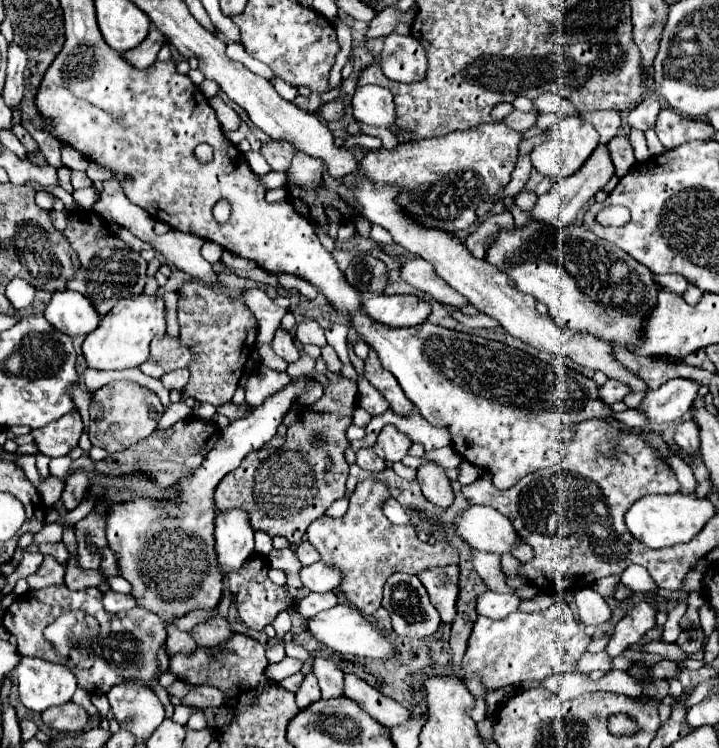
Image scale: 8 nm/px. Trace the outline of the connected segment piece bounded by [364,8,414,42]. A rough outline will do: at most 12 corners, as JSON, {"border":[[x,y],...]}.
{"border":[[386,8],[368,24],[364,40],[388,36],[398,22],[412,24],[414,14]]}

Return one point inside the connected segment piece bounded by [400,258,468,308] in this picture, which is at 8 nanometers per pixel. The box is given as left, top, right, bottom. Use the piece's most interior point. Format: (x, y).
(418, 273)

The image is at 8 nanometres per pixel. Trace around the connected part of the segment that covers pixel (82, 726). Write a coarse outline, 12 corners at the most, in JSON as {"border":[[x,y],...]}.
{"border":[[74,702],[44,710],[58,732],[86,730],[90,716]]}

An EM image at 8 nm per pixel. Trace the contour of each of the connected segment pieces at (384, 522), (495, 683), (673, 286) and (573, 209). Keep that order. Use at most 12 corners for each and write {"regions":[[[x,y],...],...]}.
{"regions":[[[360,481],[342,518],[322,516],[308,540],[344,572],[364,614],[394,572],[458,564],[446,542],[418,542],[380,510],[385,484]],[[561,594],[478,616],[462,672],[486,688],[576,672],[590,636]],[[682,274],[656,276],[662,288],[682,294],[688,282]],[[606,144],[542,194],[530,218],[568,228],[614,176]]]}

